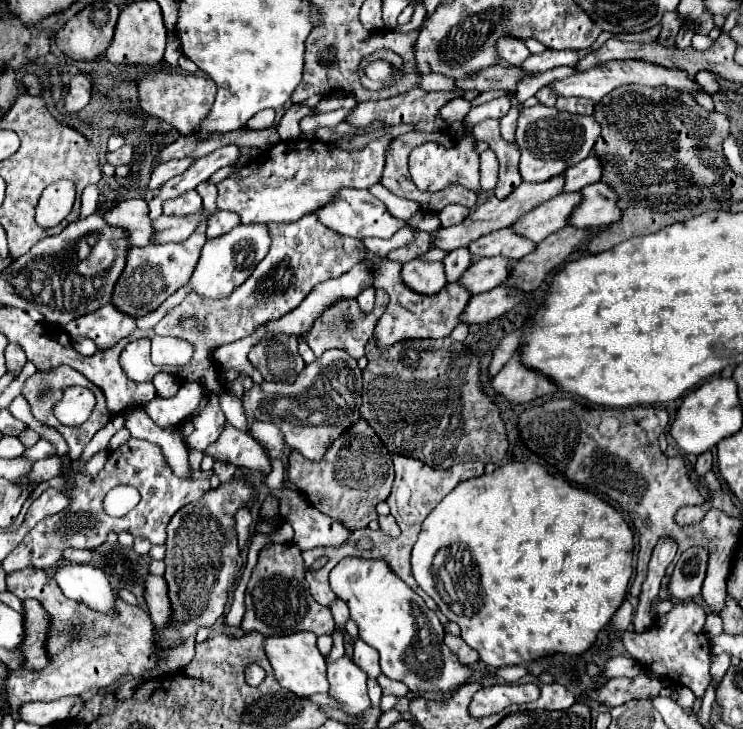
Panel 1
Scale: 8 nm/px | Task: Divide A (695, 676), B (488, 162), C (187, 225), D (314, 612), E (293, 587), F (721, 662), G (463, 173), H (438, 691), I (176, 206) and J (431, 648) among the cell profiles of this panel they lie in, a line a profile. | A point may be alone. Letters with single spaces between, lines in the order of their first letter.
A
B
C
D E
F
G
H J
I

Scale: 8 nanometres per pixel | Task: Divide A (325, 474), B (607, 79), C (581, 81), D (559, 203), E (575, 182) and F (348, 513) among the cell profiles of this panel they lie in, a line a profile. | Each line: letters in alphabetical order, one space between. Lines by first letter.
A F
B C
D
E

